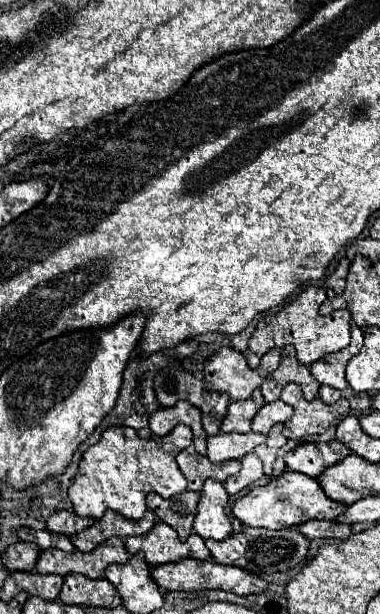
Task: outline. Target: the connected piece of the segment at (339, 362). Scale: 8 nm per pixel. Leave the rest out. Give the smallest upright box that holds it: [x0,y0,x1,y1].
[309,323,363,389]

